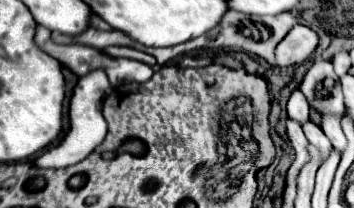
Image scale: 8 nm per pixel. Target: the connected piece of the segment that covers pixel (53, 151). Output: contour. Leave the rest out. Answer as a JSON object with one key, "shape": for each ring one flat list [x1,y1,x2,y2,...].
{"shape":[[94,70,78,80,70,100,70,132,64,136,64,140,58,146,46,150,32,162,36,168,64,168,70,164,78,164,104,140,108,126,102,116,102,102,108,90,110,90,110,82,102,70]]}

